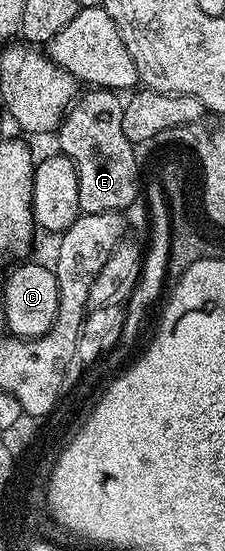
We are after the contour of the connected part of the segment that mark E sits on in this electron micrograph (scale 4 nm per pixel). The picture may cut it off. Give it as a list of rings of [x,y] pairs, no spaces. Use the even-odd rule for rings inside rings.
[[[116,91],[86,92],[66,111],[57,128],[58,148],[77,167],[79,205],[84,214],[124,212],[137,199],[137,155],[135,144],[123,133],[123,99]]]

